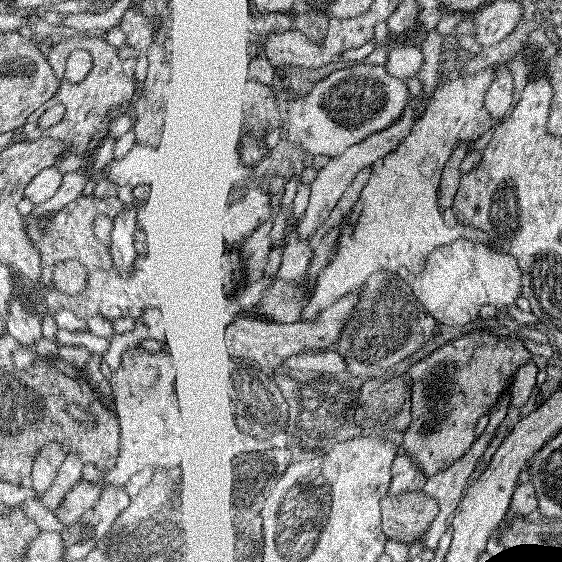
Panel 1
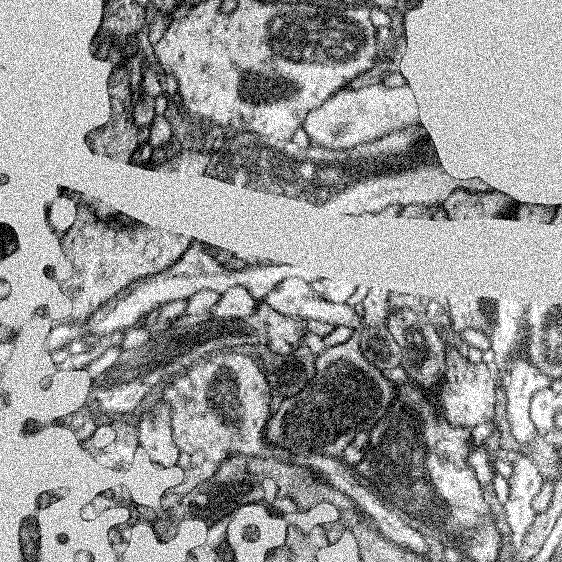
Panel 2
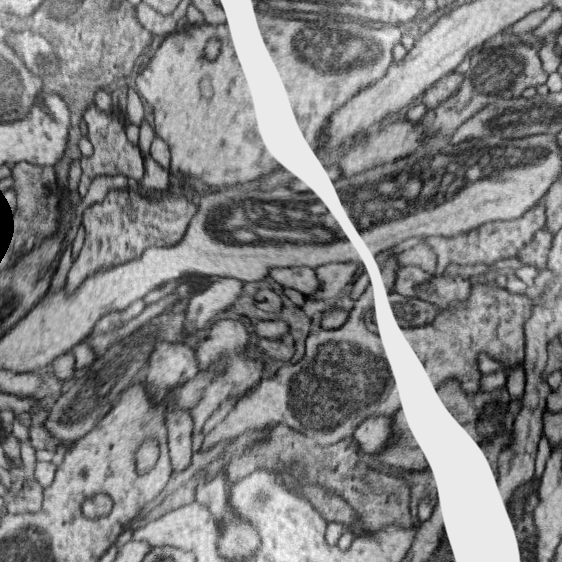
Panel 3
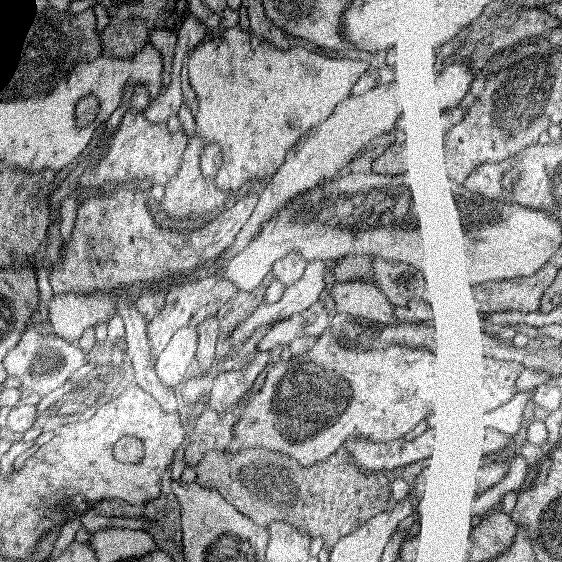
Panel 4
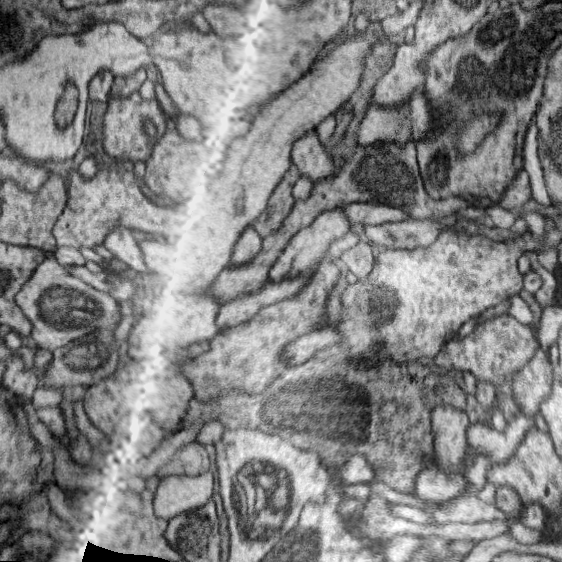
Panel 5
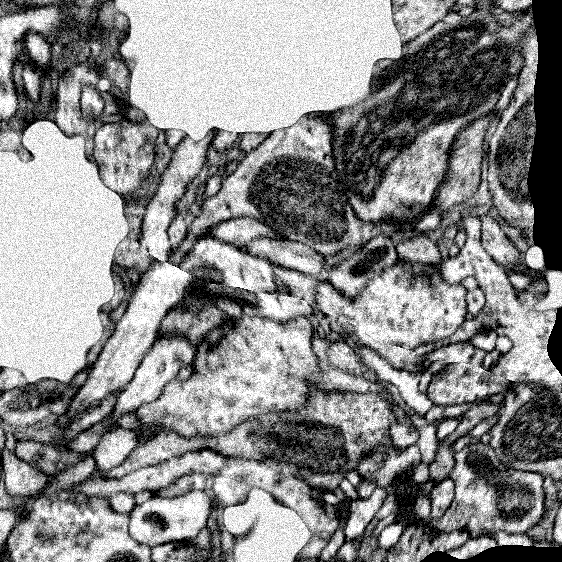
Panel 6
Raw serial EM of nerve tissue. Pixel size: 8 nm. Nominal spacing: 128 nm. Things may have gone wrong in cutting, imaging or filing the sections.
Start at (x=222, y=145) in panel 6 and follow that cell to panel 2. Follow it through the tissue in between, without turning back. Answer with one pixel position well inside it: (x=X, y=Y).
(x=300, y=301)

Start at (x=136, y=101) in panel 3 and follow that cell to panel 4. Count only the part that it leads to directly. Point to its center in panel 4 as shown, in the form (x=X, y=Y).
(x=188, y=121)

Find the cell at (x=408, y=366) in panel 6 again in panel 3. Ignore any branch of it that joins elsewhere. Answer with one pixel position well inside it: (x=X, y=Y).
(x=321, y=396)

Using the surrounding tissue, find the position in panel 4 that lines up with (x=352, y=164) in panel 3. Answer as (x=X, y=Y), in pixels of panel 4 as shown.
(x=337, y=168)

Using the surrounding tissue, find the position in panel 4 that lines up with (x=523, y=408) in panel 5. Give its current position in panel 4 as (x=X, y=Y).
(x=495, y=500)

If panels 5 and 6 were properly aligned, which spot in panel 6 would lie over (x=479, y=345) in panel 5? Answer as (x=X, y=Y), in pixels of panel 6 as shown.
(x=443, y=384)

